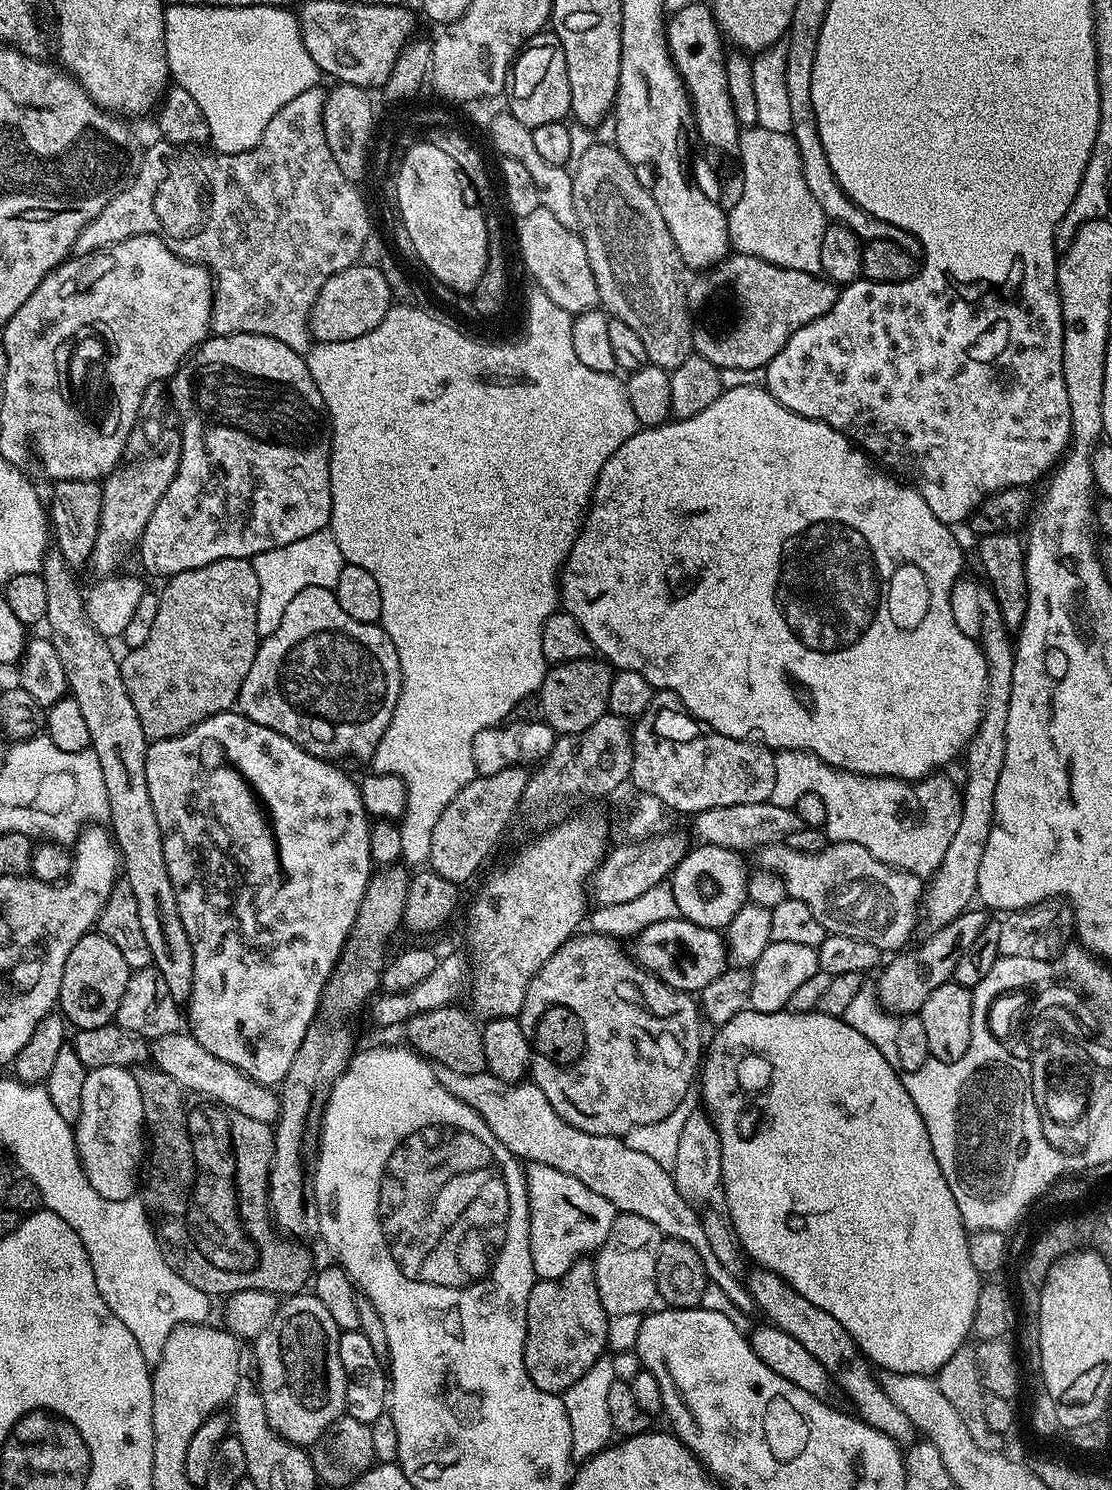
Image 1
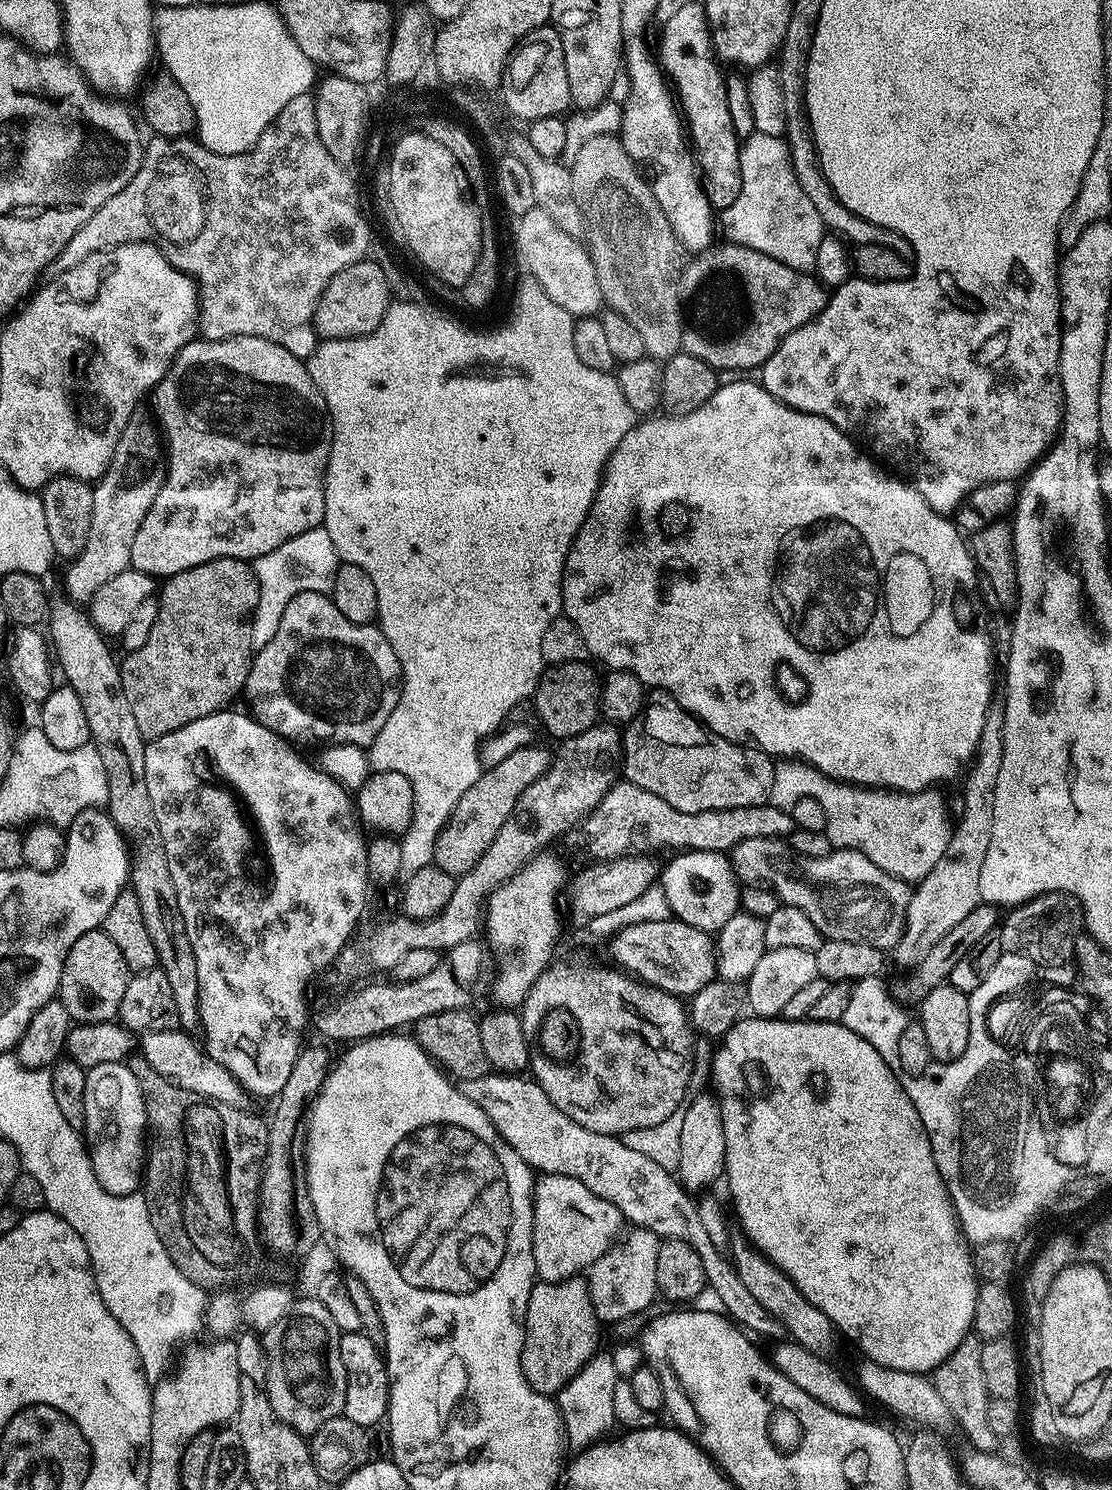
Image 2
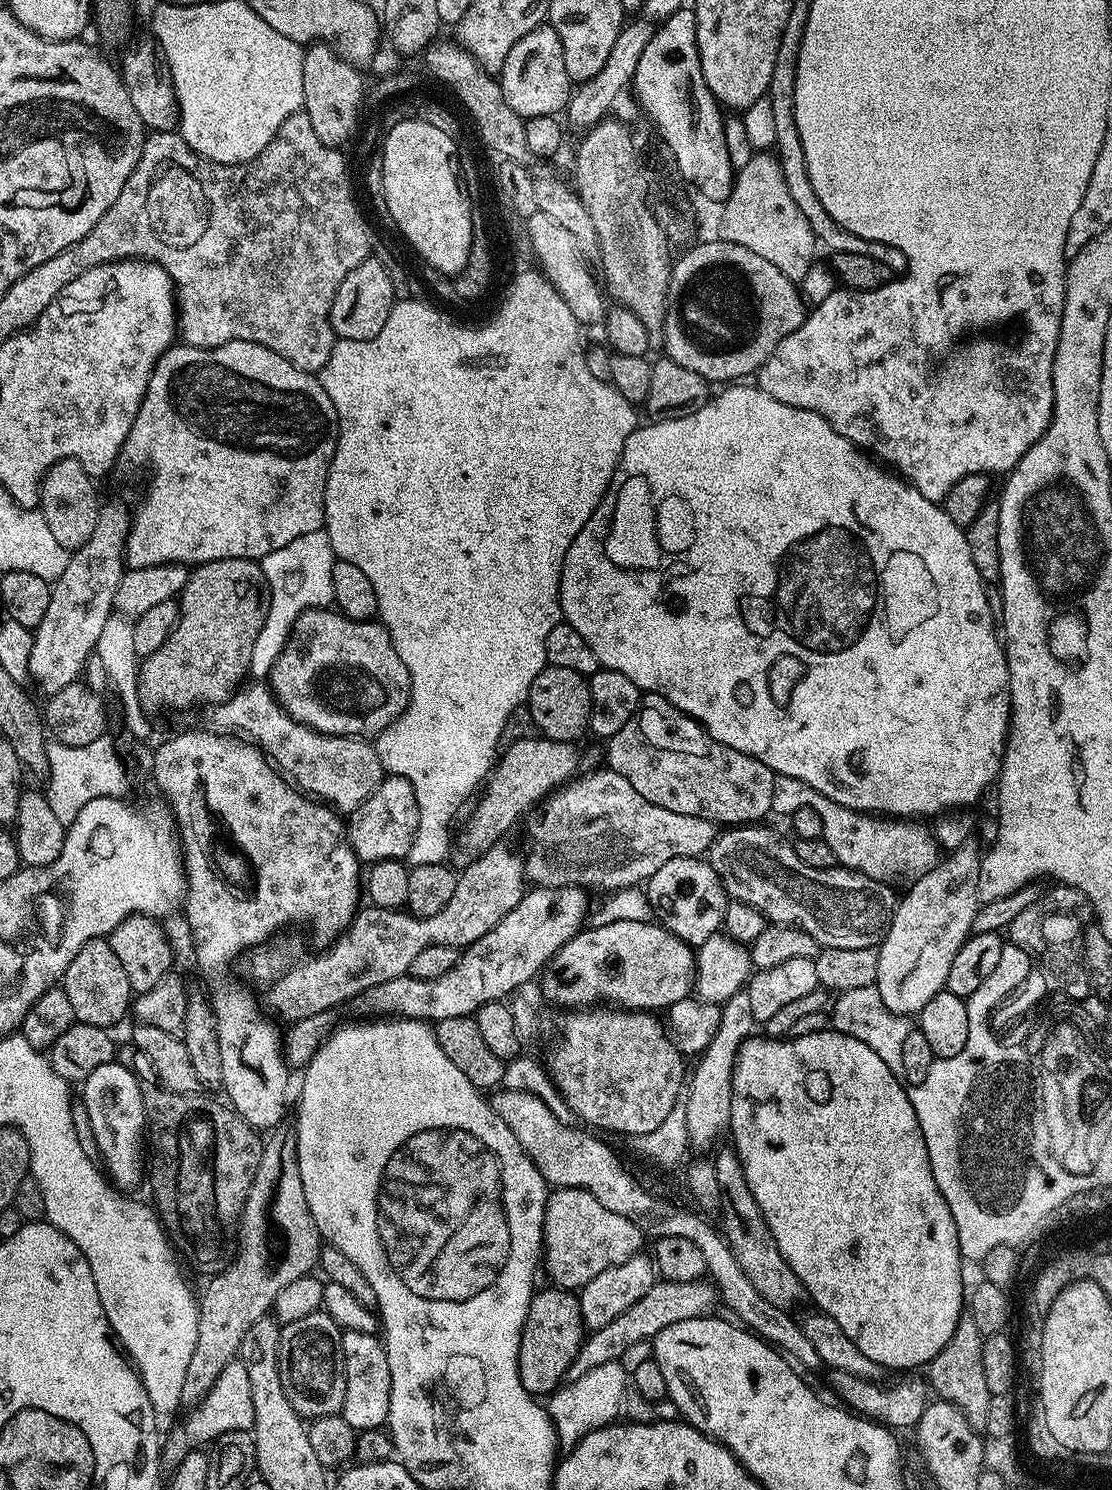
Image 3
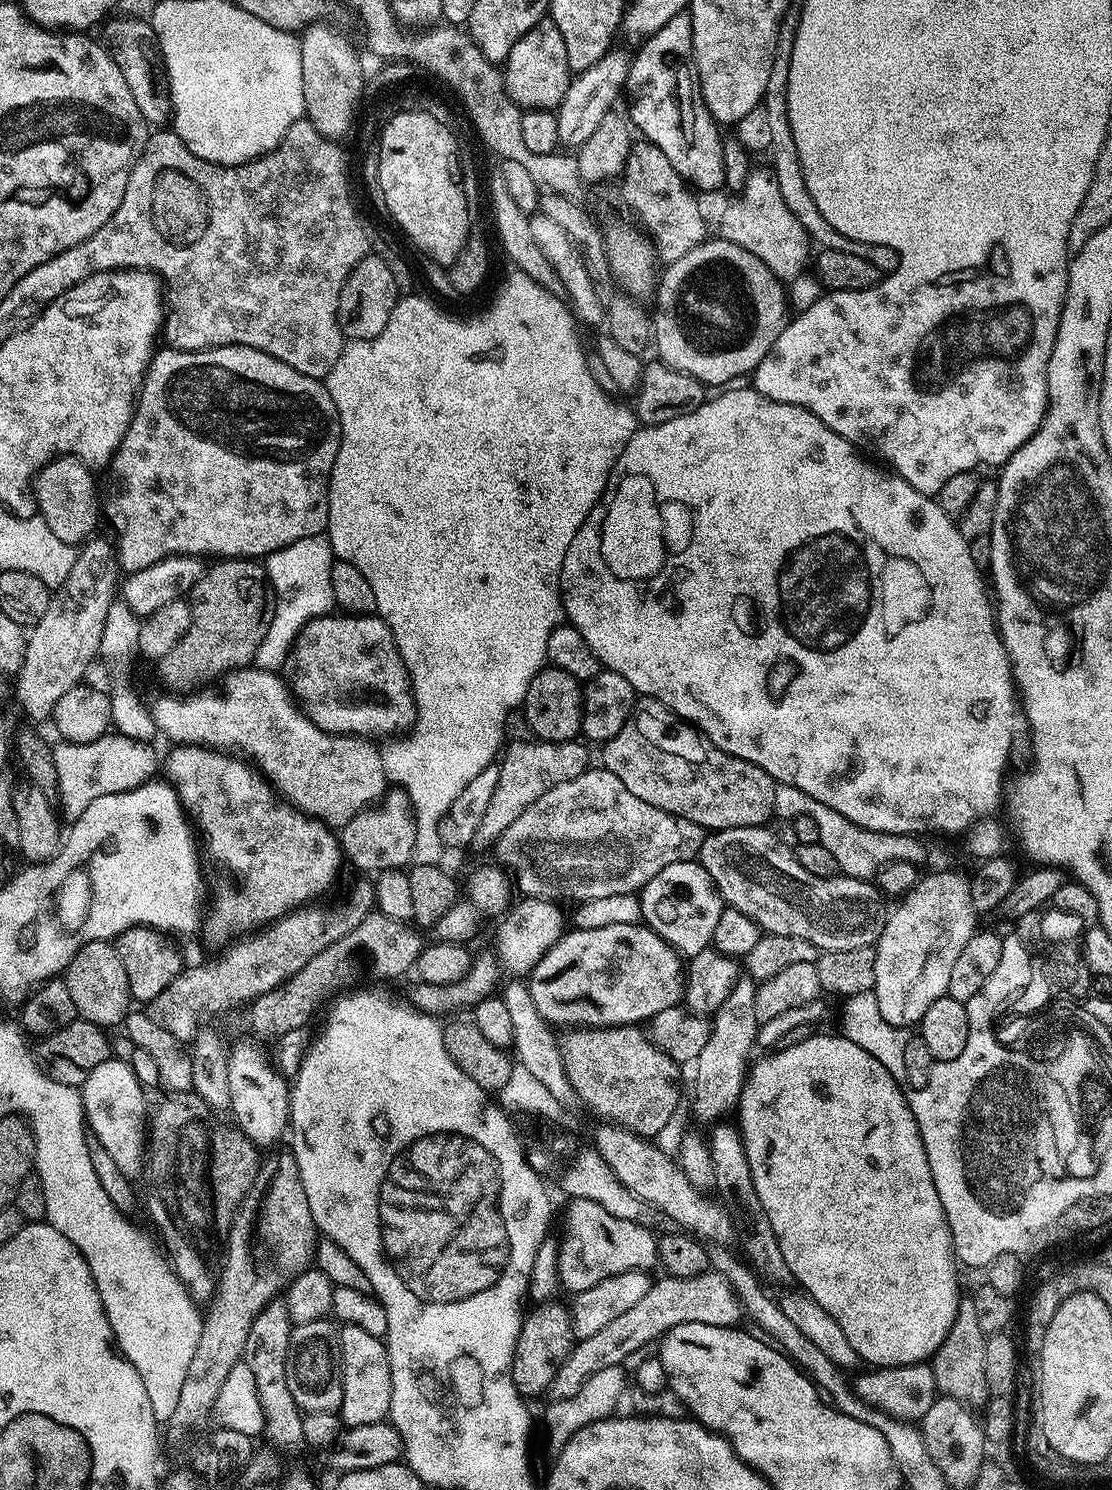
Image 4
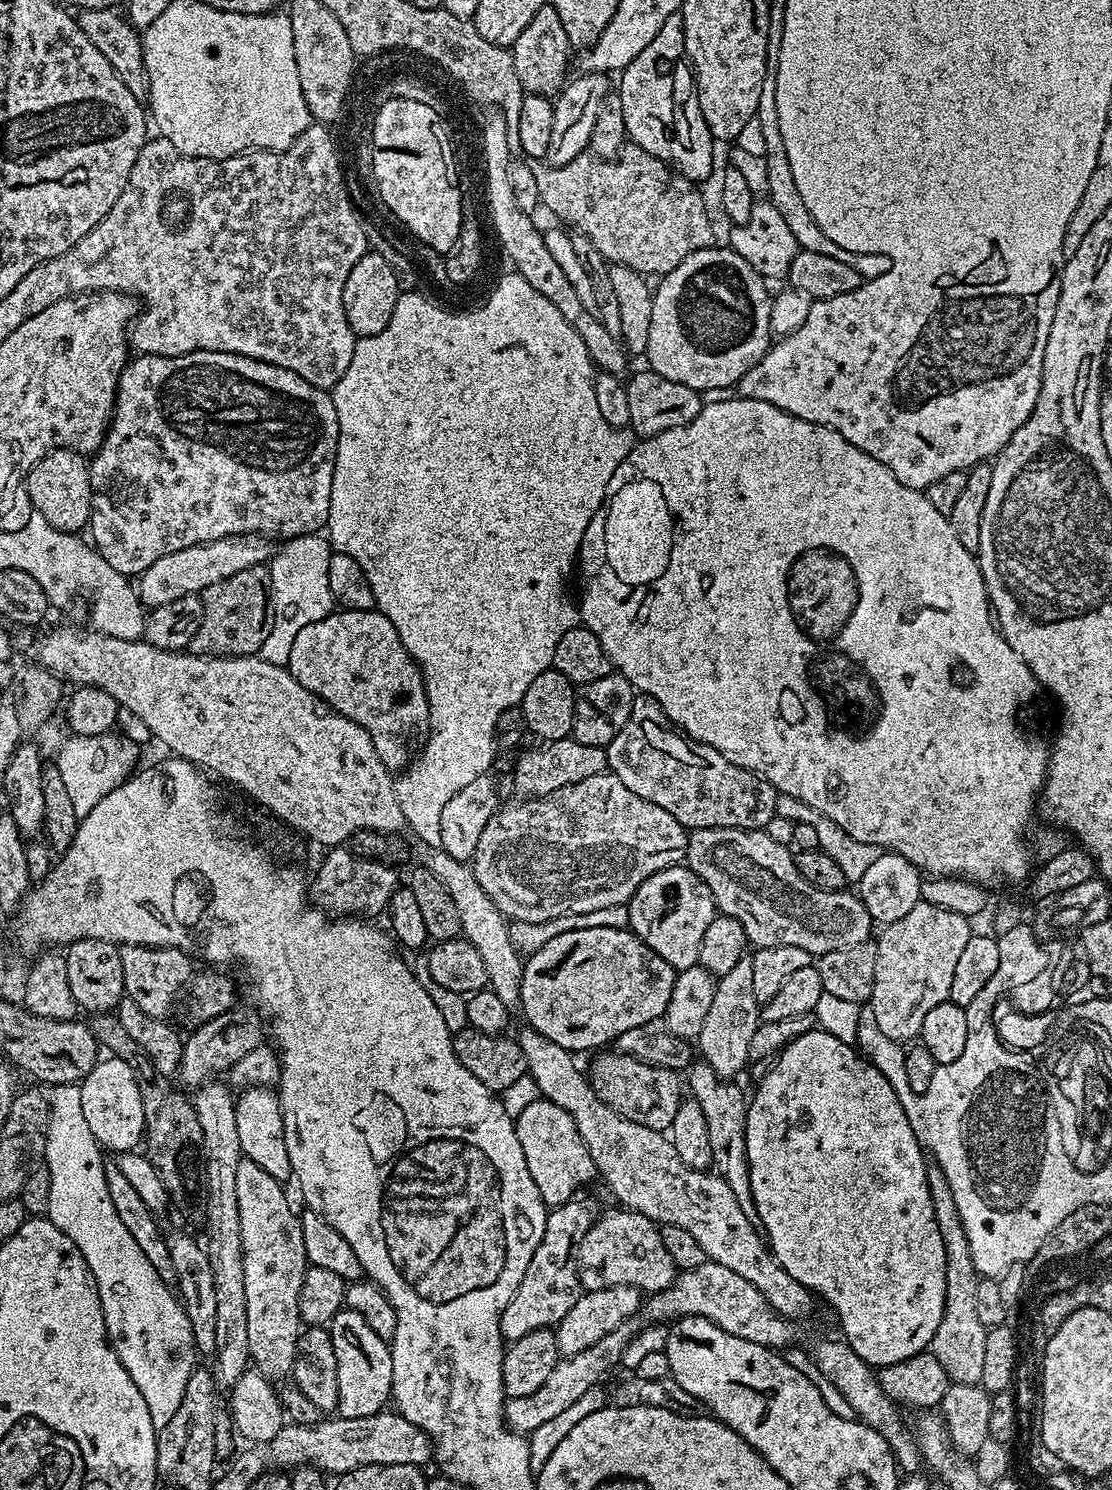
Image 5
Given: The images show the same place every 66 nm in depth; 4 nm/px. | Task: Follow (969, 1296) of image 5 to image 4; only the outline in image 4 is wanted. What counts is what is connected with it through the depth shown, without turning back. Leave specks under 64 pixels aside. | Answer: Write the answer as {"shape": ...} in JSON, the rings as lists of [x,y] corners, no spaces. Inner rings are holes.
{"shape":[[[971,1298],[961,1299],[956,1317],[938,1350],[930,1357],[936,1387],[943,1395],[954,1396],[965,1403],[980,1406],[989,1399],[986,1386],[986,1334],[978,1326],[978,1317]]]}

